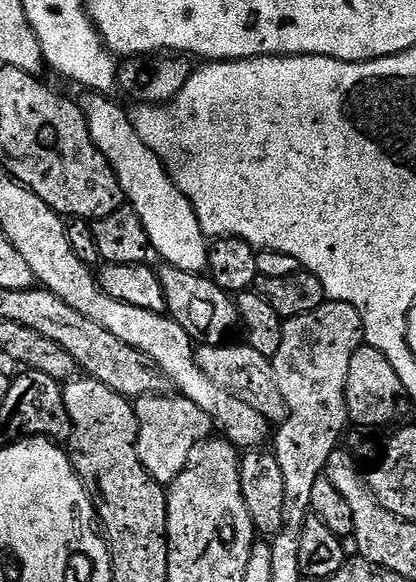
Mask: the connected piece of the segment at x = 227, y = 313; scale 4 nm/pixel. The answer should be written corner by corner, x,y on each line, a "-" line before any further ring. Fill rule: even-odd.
167,265
159,266
157,273
160,277
160,285
164,285
169,318
176,320
195,344
207,347
219,346
225,340
222,338
233,329
234,323
236,327
239,322
235,300
227,291
217,287
205,274
182,272

